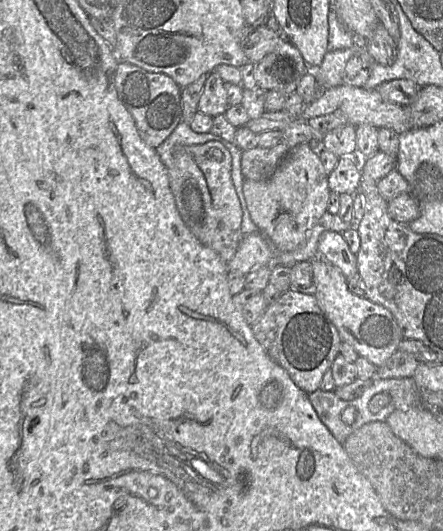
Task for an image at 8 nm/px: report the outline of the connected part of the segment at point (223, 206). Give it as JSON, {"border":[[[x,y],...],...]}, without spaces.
{"border":[[[216,141],[176,145],[172,150],[172,167],[166,168],[183,223],[200,243],[214,250],[227,263],[238,248],[242,224],[242,209],[231,180],[229,151]]]}

